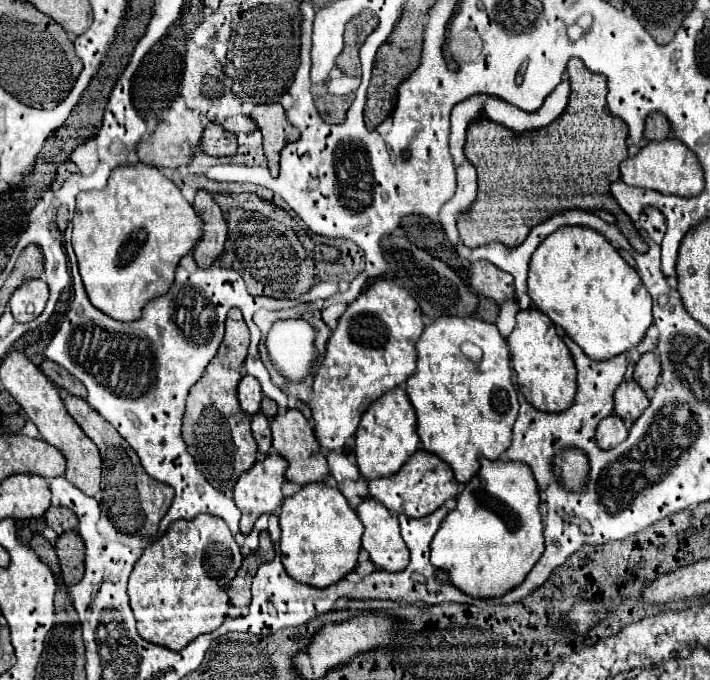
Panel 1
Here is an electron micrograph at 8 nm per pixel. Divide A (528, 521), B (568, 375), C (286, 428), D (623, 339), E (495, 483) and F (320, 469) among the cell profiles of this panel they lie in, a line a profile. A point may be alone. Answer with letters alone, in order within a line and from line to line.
A E
B
C F
D

